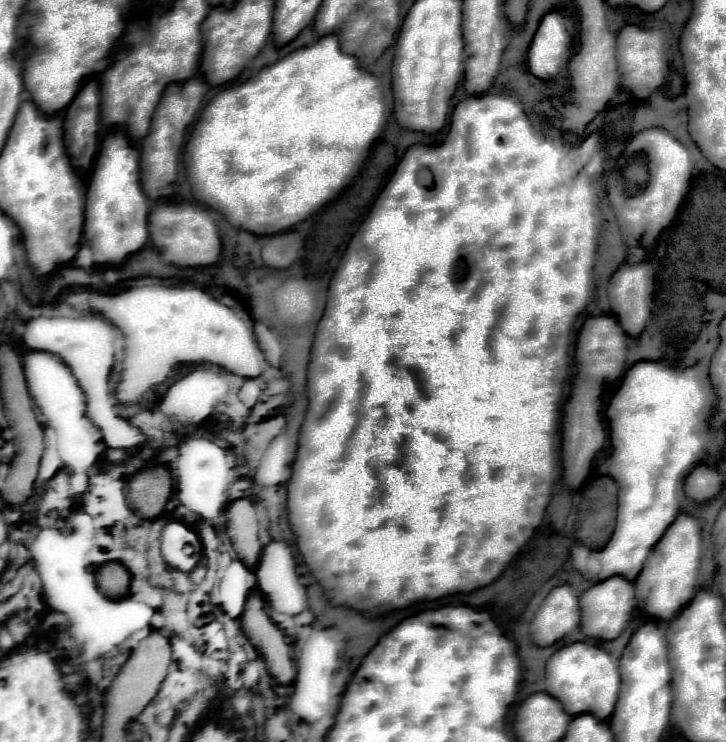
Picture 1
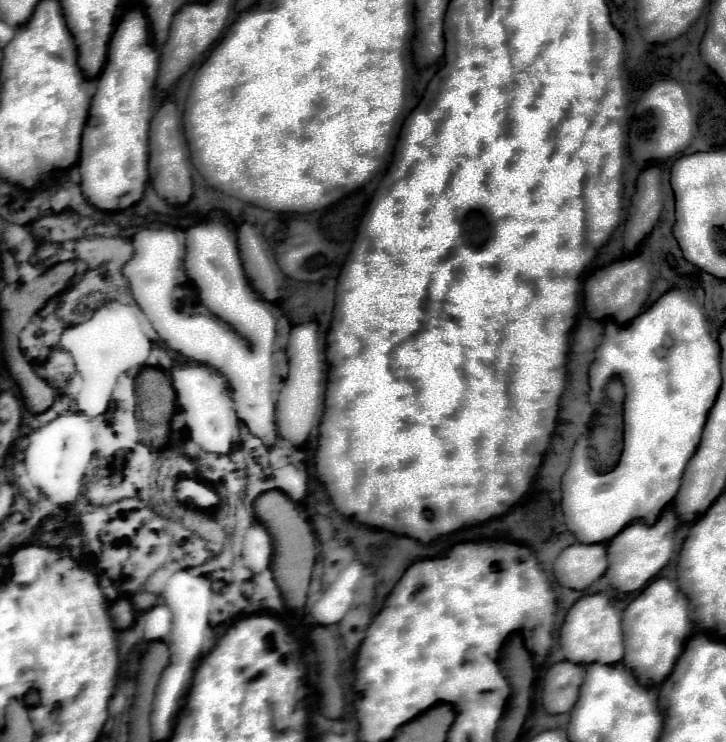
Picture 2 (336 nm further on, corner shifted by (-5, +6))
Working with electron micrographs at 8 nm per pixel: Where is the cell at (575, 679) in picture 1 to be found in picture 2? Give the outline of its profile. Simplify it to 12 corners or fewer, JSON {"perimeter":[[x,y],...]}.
{"perimeter":[[582,596],[566,614],[560,648],[576,664],[624,656],[620,610]]}

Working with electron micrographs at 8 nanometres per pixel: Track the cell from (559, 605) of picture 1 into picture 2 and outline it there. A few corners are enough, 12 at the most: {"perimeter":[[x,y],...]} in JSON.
{"perimeter":[[572,544],[552,572],[586,590],[606,572],[606,546]]}

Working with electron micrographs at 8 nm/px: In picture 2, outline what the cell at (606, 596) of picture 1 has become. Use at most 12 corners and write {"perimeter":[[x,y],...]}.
{"perimeter":[[636,520],[610,540],[606,576],[618,598],[668,564],[678,520]]}

